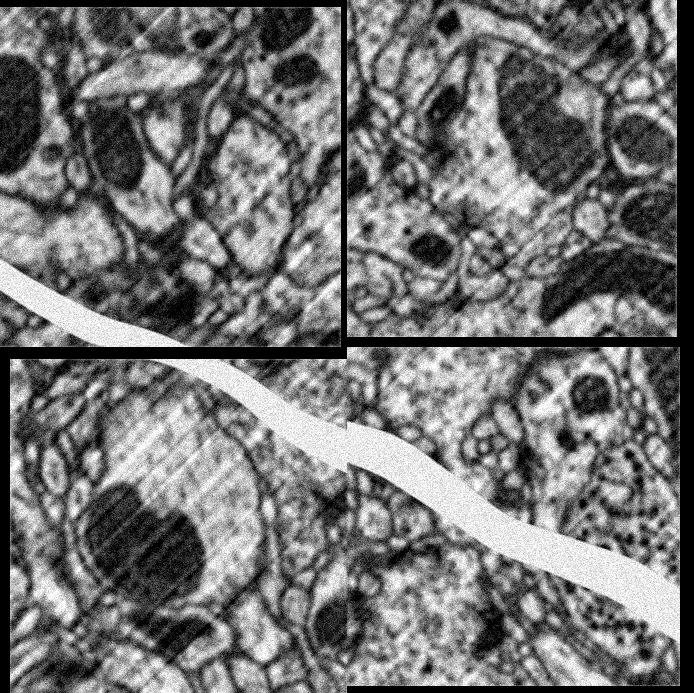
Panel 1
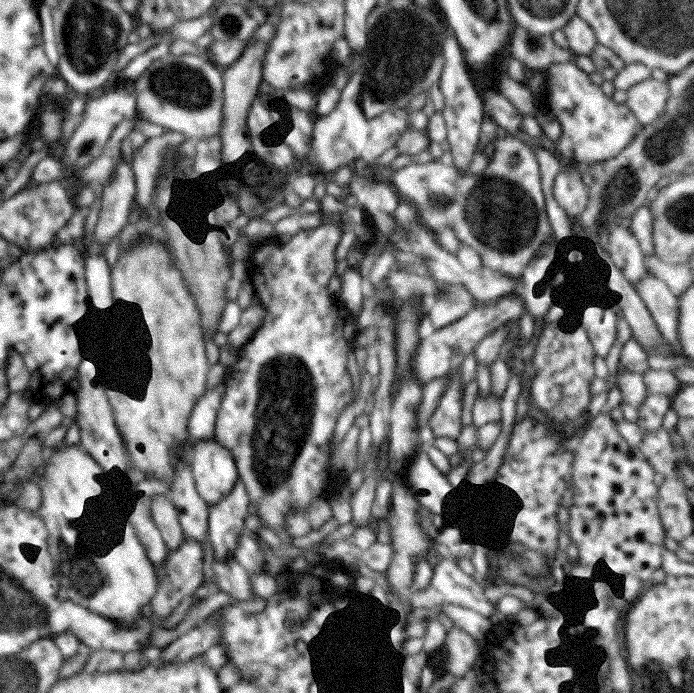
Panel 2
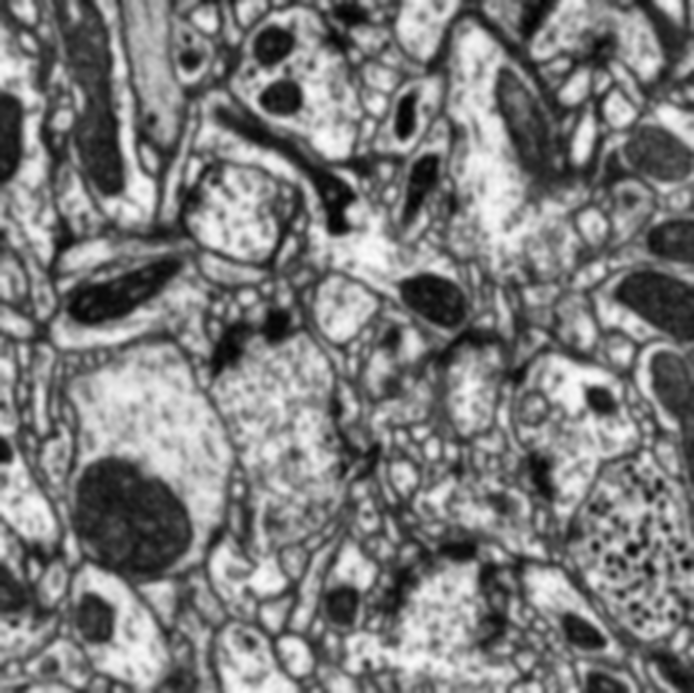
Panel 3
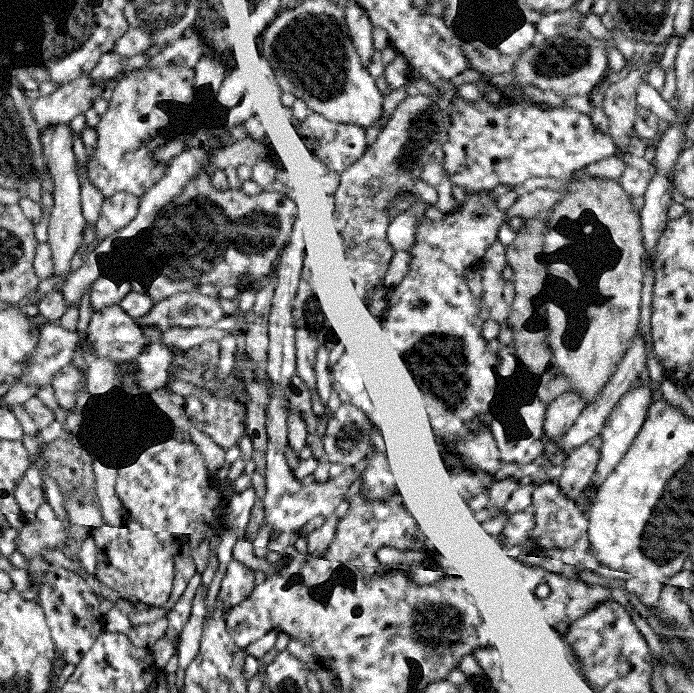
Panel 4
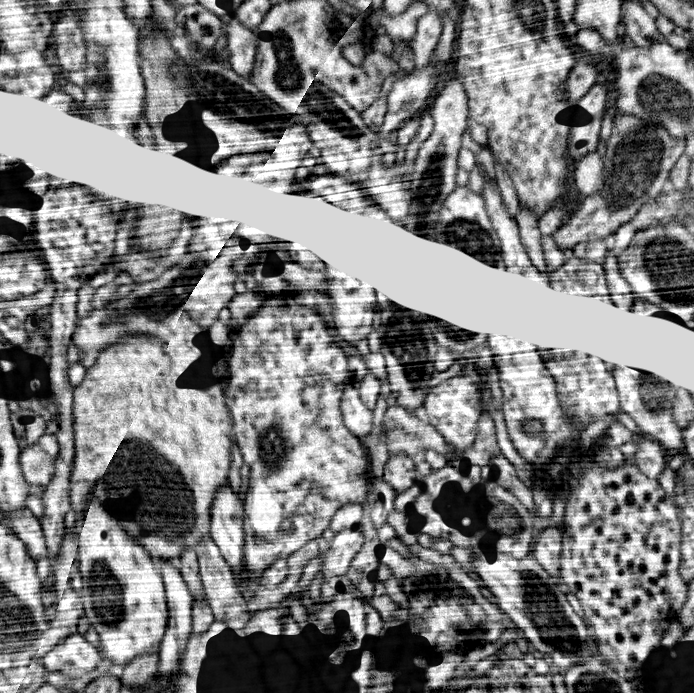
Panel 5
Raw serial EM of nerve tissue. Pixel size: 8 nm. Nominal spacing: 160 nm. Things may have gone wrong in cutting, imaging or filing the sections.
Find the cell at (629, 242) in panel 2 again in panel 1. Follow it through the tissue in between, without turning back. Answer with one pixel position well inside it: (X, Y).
(441, 370)

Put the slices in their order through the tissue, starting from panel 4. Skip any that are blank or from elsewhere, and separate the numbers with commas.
4, 2, 5, 3, 1

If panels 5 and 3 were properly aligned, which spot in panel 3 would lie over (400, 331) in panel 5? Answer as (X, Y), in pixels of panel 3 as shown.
(390, 330)

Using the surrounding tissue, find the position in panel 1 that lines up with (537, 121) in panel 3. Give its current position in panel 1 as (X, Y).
(536, 84)

